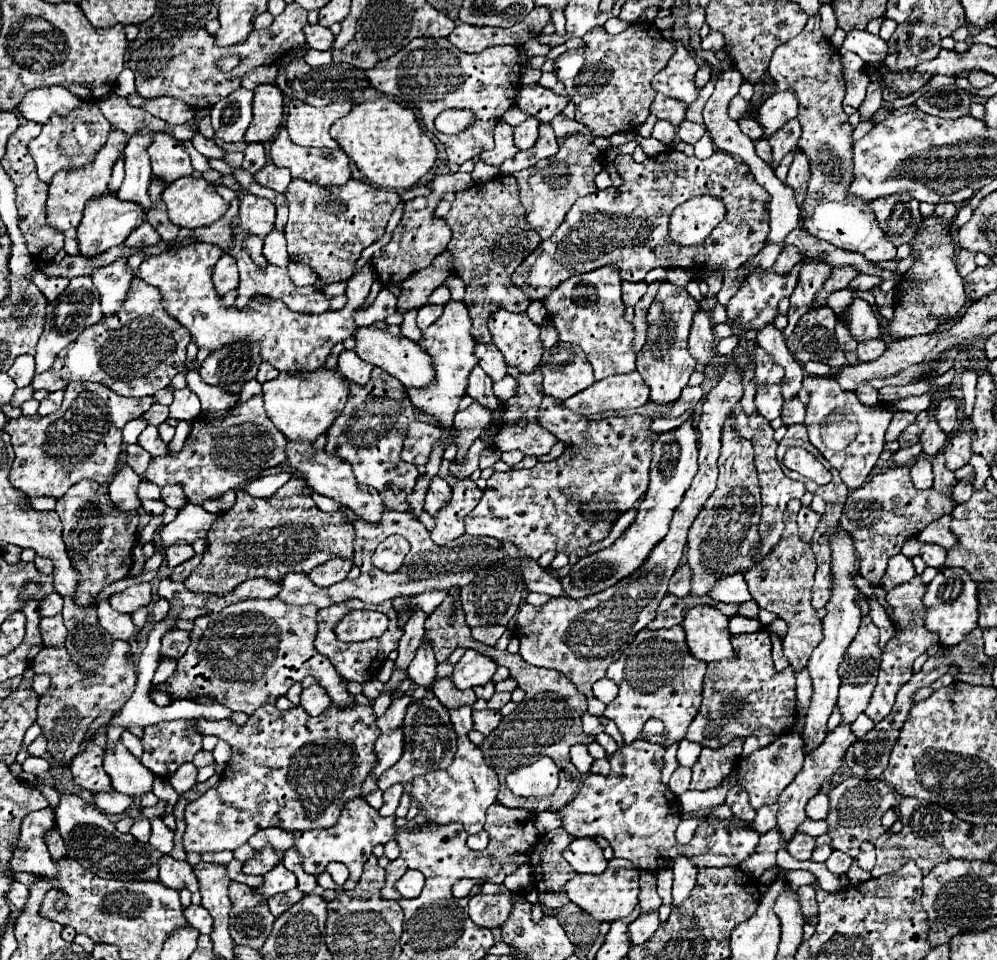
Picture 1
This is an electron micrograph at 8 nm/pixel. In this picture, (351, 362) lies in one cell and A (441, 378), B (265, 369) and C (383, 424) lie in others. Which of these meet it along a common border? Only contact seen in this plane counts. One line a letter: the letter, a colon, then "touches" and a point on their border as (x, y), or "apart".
A: apart
B: apart
C: touches (363, 384)

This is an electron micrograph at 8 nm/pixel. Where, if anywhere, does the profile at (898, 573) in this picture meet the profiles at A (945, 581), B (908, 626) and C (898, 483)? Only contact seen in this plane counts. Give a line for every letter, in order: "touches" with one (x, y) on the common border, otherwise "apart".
A: apart
B: touches (901, 582)
C: touches (887, 564)

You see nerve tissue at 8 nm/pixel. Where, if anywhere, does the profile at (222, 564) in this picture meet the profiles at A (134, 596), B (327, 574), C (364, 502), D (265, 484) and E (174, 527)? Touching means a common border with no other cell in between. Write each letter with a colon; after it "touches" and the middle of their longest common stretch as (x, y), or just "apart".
A: apart
B: touches (329, 560)
C: touches (307, 484)
D: touches (272, 495)
E: touches (210, 526)

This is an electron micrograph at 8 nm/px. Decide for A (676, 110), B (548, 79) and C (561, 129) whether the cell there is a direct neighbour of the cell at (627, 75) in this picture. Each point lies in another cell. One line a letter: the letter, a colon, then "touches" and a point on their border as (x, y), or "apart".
A: touches (652, 103)
B: touches (555, 74)
C: touches (584, 124)

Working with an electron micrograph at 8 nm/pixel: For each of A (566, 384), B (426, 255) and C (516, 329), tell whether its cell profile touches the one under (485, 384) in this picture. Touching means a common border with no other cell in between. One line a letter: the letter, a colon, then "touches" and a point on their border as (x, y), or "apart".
A: apart
B: apart
C: apart

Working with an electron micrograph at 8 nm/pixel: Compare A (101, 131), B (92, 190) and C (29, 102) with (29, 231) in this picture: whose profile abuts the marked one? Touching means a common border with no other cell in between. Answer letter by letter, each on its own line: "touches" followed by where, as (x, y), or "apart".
A: touches (33, 158)
B: touches (45, 213)
C: touches (34, 121)

